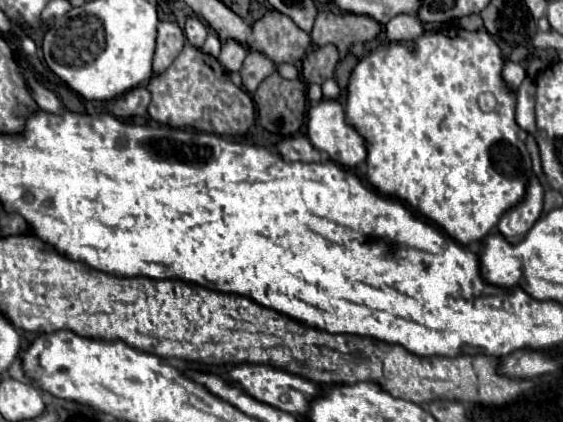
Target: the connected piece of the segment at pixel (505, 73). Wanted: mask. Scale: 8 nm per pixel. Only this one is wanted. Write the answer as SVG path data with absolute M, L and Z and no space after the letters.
M507 61L505 63L505 67L503 67L503 71L501 71L501 77L503 77L503 81L505 81L505 85L511 89L511 91L517 91L517 87L521 85L521 81L525 79L525 67L523 65L519 65L519 63L511 63L511 61Z

